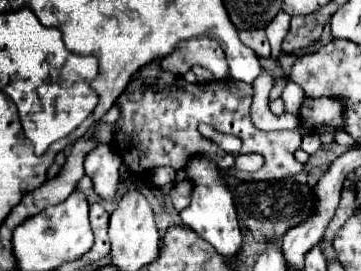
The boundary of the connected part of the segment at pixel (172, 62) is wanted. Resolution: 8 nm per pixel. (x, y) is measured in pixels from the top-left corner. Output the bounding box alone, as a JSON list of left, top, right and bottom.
[161,37,229,79]

